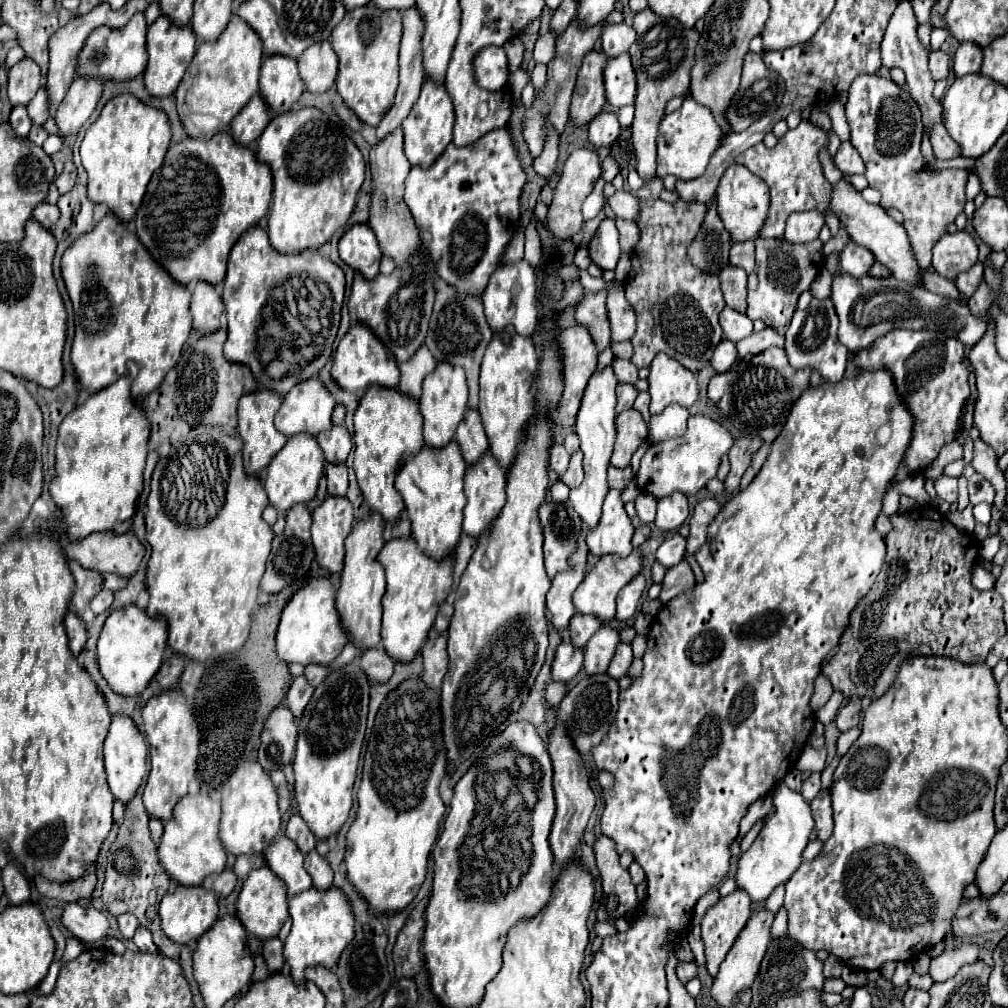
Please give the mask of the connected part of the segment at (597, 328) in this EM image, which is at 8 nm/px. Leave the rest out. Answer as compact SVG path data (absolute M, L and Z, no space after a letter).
M585 291L583 299L575 303L575 319L579 325L585 325L589 329L599 353L611 343L605 297L605 291Z

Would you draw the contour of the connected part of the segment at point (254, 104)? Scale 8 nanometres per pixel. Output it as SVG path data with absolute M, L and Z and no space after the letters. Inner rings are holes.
M255 95L243 107L243 111L237 113L235 121L231 121L231 137L241 145L249 145L263 133L267 123L269 123L269 109L267 105L263 105L263 99Z

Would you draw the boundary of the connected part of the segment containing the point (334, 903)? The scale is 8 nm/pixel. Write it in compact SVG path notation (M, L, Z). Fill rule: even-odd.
M331 887L329 893L309 889L307 893L289 899L289 913L293 917L293 927L285 941L285 959L291 967L291 977L295 983L305 983L305 969L309 967L321 965L335 969L341 953L355 937L355 917L343 893L339 893L335 887Z

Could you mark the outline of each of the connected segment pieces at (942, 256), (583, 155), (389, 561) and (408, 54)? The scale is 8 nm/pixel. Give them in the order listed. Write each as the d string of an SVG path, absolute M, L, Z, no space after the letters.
M967 231L945 233L933 247L933 269L953 279L959 271L967 271L977 263L977 243Z
M575 149L569 155L569 159L565 161L561 179L555 187L553 201L551 201L549 213L547 213L547 227L557 239L565 241L565 239L571 239L573 235L577 235L581 231L581 225L583 225L581 205L587 199L587 195L593 191L599 175L601 175L601 163L599 163L599 157L593 149Z
M391 539L383 545L379 561L387 575L387 593L383 597L383 645L391 659L409 663L423 647L429 629L433 627L437 607L447 599L453 585L451 559L433 561L425 557L417 543L409 539Z
M411 7L403 13L403 41L401 41L401 83L395 95L395 103L383 121L377 125L377 139L383 139L393 129L397 129L403 119L409 115L411 107L419 99L419 91L423 85L423 61L421 61L421 35L423 35L423 19L417 9Z

